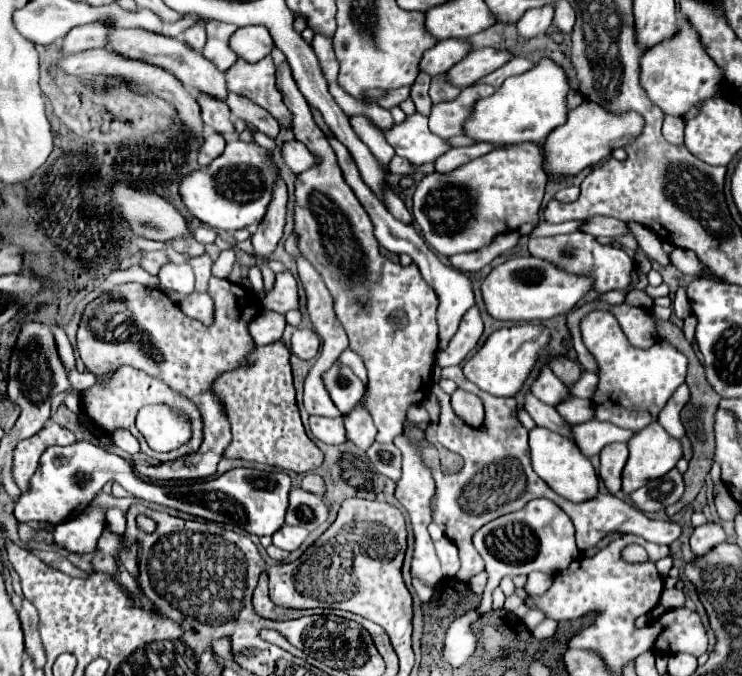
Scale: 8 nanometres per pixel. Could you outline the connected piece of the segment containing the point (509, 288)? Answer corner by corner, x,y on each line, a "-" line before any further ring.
512,258
496,266
482,282
482,298
486,312
496,320
532,322
548,320
558,314
570,312
584,294
592,288
592,280
586,276
572,276
554,264
540,258

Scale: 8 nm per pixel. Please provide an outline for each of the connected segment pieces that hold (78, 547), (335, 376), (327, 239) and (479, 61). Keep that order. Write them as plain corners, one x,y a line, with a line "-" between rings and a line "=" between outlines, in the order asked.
95,507
84,511
80,518
58,524
54,530
56,544
64,546
70,552
92,552
106,526
105,513
102,511
=
336,362
324,374
324,386
342,414
348,414
354,404
364,396
364,384
360,382
360,378
340,362
=
274,48
270,56
276,66
278,90
284,96
284,104
294,114
294,120
292,120
294,136
298,142
304,142
304,146
308,146
308,150
312,150
312,154
316,154
316,158
320,158
320,166
312,166
312,170
296,176
296,182
294,182
294,234
298,236
298,246
300,246
302,256
308,262
312,262
312,266
320,272
326,288
330,290
330,294
334,298
336,318
342,322
342,326
348,334
348,340
350,340
348,348
364,360
364,366
368,370
366,408
370,410
370,414
374,418
374,426
378,428
376,440
382,444
390,444
390,442
394,442
396,436
402,434
406,410
412,404
424,402
432,390
432,366
434,366
434,354
438,348
438,326
434,320
438,298
436,298
434,290
424,282
416,264
400,266
378,252
378,242
376,242
370,218
368,218
366,210
360,208
360,202
352,194
350,186
344,182
336,156
334,156
330,144
326,142
326,136
322,134
322,130
314,124
308,102
302,98
284,54
278,48
=
496,48
472,50
464,60
460,60
456,66
452,66
446,72
446,78
454,86
466,88
466,86
478,82
480,78
484,78
488,72
494,72
496,68
506,64
510,58
512,56
508,52
496,50

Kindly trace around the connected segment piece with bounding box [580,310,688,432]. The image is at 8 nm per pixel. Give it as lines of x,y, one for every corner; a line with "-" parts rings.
590,312
582,324
582,340
600,364
600,384
594,394
594,416
604,422
612,422
620,428
630,428
640,432
650,422
656,420
662,406
674,394
674,390
684,384
688,360
672,344
660,340
654,346
640,350
630,346
622,334
616,318
608,312

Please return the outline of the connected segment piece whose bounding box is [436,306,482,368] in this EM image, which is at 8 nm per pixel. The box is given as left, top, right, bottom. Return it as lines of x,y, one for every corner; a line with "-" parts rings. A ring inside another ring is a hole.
470,308
466,312
466,316
462,318
460,322
460,328
458,332
454,334
454,338
450,340
448,348
442,350
438,356
436,356
436,364
440,368
446,368
446,366
458,366
466,360
466,356
478,346
478,340
482,336
482,320
480,320
480,312
478,308

